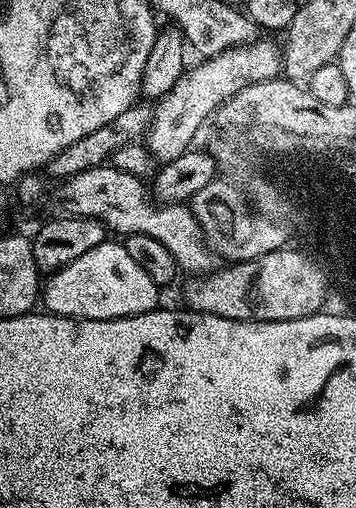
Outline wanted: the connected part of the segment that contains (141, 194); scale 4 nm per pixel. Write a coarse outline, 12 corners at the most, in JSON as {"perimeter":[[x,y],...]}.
{"perimeter":[[111,165],[63,180],[60,211],[162,241],[181,272],[214,253],[191,206]]}

